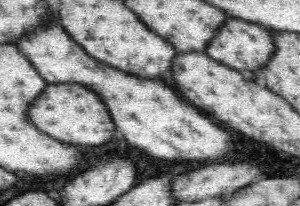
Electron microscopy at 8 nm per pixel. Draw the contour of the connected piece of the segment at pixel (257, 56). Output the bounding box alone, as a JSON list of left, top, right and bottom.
[207,19,277,73]

